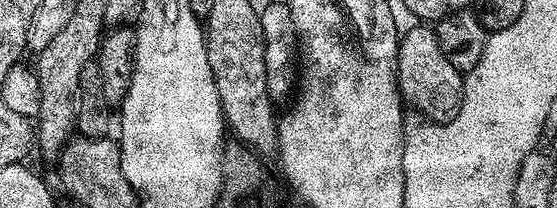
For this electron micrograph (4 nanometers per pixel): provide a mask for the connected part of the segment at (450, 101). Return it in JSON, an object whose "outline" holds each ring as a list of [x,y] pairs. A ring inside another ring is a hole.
{"outline":[[[417,24],[403,31],[402,37],[398,42],[396,51],[396,85],[400,88],[400,97],[405,107],[413,106],[424,118],[429,118],[432,122],[447,124],[452,117],[460,111],[460,99],[462,97],[462,82],[458,77],[458,71],[446,56],[438,48],[438,40],[431,29],[428,30],[424,24]]]}

